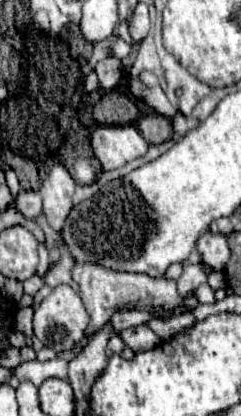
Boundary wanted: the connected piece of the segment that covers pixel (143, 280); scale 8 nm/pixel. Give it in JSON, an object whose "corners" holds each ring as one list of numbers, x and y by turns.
{"corners":[[75,261,71,275,73,275,73,281,77,281,79,285,81,299,91,317,87,333,97,333,111,319,111,315,121,309,153,311,153,309,173,309,184,305,195,307,199,304,194,296,181,297,177,293,177,281,165,279,165,277,149,277,145,273,123,273,123,271,101,267,97,263,81,263,81,261]]}

